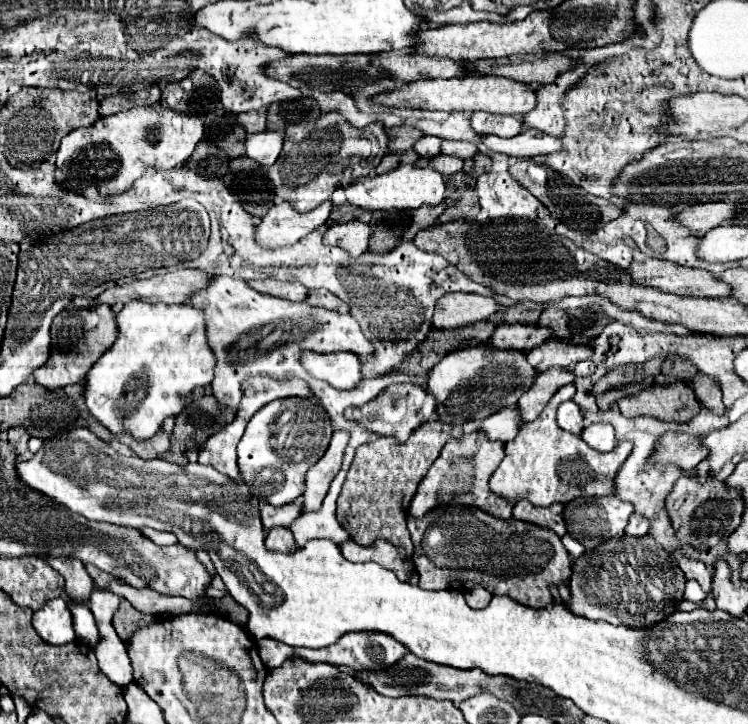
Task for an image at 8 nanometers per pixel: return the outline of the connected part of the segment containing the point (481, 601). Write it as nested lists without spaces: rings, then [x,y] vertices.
[[[476,585],[470,591],[466,591],[464,596],[466,603],[472,609],[485,608],[492,599],[492,595],[480,585]]]

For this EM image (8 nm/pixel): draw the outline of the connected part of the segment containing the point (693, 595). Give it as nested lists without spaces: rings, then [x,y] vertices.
[[[688,581],[686,583],[686,599],[688,601],[694,601],[694,603],[700,603],[708,597],[708,593],[704,593],[704,589],[700,589],[700,585],[696,581]]]

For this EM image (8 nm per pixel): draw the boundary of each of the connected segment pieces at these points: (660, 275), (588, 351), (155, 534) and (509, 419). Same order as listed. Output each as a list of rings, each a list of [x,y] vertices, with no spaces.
[[[636,251],[634,263],[626,273],[630,273],[630,277],[634,277],[634,281],[638,281],[638,285],[650,285],[656,289],[666,289],[666,293],[694,295],[694,297],[728,297],[732,291],[730,285],[726,285],[724,281],[720,281],[714,273],[710,273],[706,269],[682,267],[678,263],[672,263],[672,261],[666,261],[660,257],[648,257],[640,251]]]
[[[552,339],[528,353],[528,361],[534,363],[538,373],[550,367],[566,367],[572,369],[576,363],[592,357],[592,345],[588,343],[572,343],[562,339]]]
[[[140,527],[140,533],[146,535],[150,541],[154,541],[156,545],[172,545],[172,543],[176,543],[176,537],[172,533],[168,533],[168,531],[154,531],[150,527]]]
[[[512,407],[512,409],[500,409],[498,413],[494,413],[488,419],[484,419],[480,429],[486,431],[490,435],[490,439],[508,443],[508,441],[512,441],[518,435],[522,425],[524,423],[520,419],[518,407]]]

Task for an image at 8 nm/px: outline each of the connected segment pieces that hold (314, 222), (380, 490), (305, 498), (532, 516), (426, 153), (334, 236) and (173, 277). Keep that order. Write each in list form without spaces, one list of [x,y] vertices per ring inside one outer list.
[[[330,199],[308,213],[298,213],[288,201],[282,201],[280,205],[274,205],[260,221],[256,233],[258,245],[266,245],[266,247],[292,245],[300,237],[324,225],[326,219],[330,217],[330,211],[332,211]]]
[[[428,421],[418,427],[408,441],[400,443],[394,437],[376,437],[374,441],[358,447],[342,493],[338,497],[338,521],[360,545],[370,545],[376,539],[386,539],[392,545],[404,547],[412,553],[410,533],[406,529],[406,511],[418,489],[418,483],[438,459],[440,449],[452,437],[462,437],[462,425],[446,425]]]
[[[340,429],[334,431],[328,451],[306,475],[306,493],[302,495],[302,505],[306,505],[306,511],[320,509],[332,479],[338,475],[338,471],[342,467],[344,449],[346,449],[348,441],[350,441],[348,431],[340,431]]]
[[[520,501],[520,503],[516,503],[514,517],[516,517],[516,519],[526,519],[526,521],[532,523],[532,525],[548,527],[548,529],[552,529],[558,537],[562,537],[562,535],[566,533],[562,511],[564,511],[564,505],[536,507],[536,505],[532,505],[530,501]]]
[[[424,135],[424,137],[420,137],[420,141],[414,145],[414,149],[418,151],[420,157],[434,157],[434,155],[440,153],[440,143],[442,143],[440,137]]]
[[[358,219],[348,223],[334,223],[324,233],[324,241],[328,245],[338,245],[346,249],[352,257],[358,257],[368,249],[368,239],[370,239],[370,225]]]
[[[176,269],[176,271],[164,273],[164,275],[154,275],[150,279],[134,279],[134,281],[124,283],[124,285],[114,285],[114,287],[106,289],[96,299],[96,305],[98,303],[108,303],[110,307],[118,309],[118,307],[124,307],[132,299],[140,299],[140,301],[146,301],[146,303],[188,303],[192,293],[200,291],[200,289],[206,289],[212,283],[212,279],[214,277],[208,275],[202,269]]]

